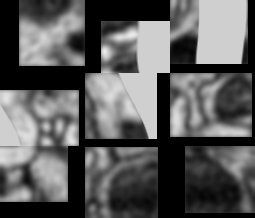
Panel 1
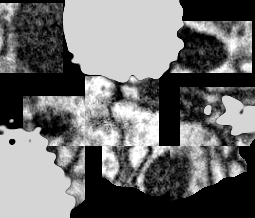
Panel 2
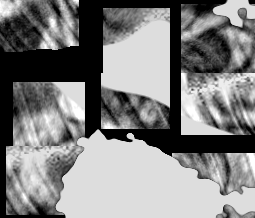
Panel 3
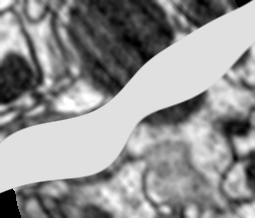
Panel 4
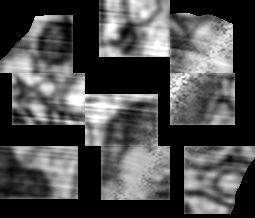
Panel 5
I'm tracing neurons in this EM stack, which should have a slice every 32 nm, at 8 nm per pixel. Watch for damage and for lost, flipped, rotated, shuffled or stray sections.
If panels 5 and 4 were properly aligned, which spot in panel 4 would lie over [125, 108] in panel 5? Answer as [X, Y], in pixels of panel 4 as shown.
[199, 109]

